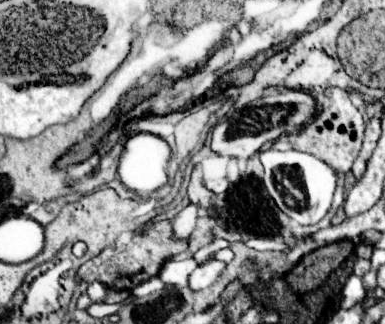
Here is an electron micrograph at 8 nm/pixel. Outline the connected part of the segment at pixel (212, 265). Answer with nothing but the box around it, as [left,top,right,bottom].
[190,259,226,291]

